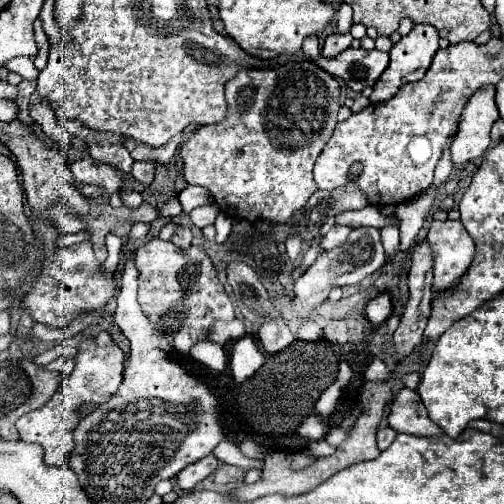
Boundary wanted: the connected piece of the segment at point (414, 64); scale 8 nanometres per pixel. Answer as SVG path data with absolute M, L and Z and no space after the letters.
M417 24L407 36L403 36L389 52L391 56L391 62L387 66L387 72L383 72L383 76L379 76L379 80L375 82L373 86L373 94L369 96L371 102L385 102L389 98L393 98L399 90L401 84L407 84L407 82L417 82L425 76L425 72L429 70L431 66L431 60L435 56L435 52L439 50L439 34L433 26L429 24Z

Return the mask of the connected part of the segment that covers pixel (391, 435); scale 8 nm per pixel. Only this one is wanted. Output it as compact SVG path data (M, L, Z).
M383 428L383 430L379 430L379 432L377 432L377 446L379 446L379 450L385 450L385 448L395 440L395 436L397 436L397 432L395 432L393 428Z

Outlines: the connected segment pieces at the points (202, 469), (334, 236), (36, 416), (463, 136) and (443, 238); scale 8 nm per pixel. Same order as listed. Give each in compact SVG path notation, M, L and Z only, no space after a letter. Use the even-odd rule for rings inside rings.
M209 454L203 460L197 460L195 464L189 464L187 468L183 468L183 472L175 476L175 482L181 490L193 490L201 480L205 480L209 474L215 472L217 464L219 460L213 454Z
M333 226L325 236L321 236L321 240L319 240L319 246L323 248L323 250L331 250L331 248L339 248L339 246L343 246L345 244L345 240L347 240L347 236L349 236L349 232L351 232L351 228L347 228L347 226Z
M93 338L83 340L81 350L77 352L75 360L77 366L73 374L65 380L65 384L57 390L57 394L39 410L29 412L17 422L17 430L23 442L39 444L45 450L45 464L47 466L69 466L69 456L75 446L73 432L79 426L81 408L89 404L91 408L99 408L111 400L111 396L117 392L117 386L121 382L121 372L123 372L123 352L117 344L111 346L99 346Z
M487 84L487 88L479 88L479 92L475 92L475 96L471 96L467 102L467 108L463 108L459 132L451 144L455 166L465 166L487 152L491 144L489 132L495 120L499 120L495 106L495 86Z
M433 220L427 238L435 256L433 292L439 292L453 286L465 274L473 260L475 244L463 224L453 220Z

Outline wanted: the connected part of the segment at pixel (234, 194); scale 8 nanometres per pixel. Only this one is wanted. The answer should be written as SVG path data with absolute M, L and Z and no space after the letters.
M307 60L287 62L279 68L247 68L241 70L235 80L225 84L227 114L219 124L201 126L183 146L181 158L185 162L187 184L203 186L211 192L213 200L223 214L245 220L273 220L289 224L293 212L301 210L309 196L317 190L313 180L313 164L333 136L337 126L337 112L341 88L337 80L323 68L309 64Z

